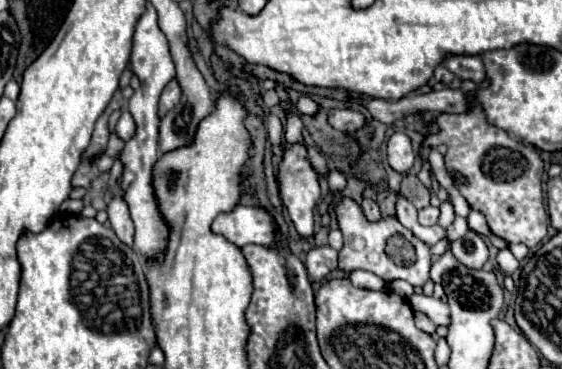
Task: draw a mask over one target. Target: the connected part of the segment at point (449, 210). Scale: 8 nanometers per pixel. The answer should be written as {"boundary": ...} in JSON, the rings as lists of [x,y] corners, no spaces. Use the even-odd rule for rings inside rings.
{"boundary":[[[443,202],[440,205],[440,215],[439,220],[437,220],[437,224],[443,224],[443,226],[449,226],[451,222],[453,222],[453,218],[455,218],[455,212],[453,212],[453,206],[451,206],[451,202]]]}

